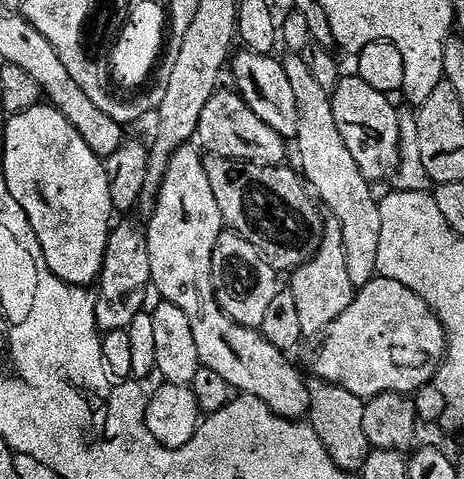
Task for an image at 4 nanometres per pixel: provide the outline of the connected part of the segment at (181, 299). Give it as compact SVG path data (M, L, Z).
M182 147L170 158L156 196L156 209L150 213L149 220L152 221L146 224L146 235L155 291L160 291L167 303L178 306L178 310L186 314L194 330L201 365L226 378L229 388L266 402L266 406L284 420L303 421L310 408L305 377L300 377L299 370L288 364L284 357L287 355L272 345L263 332L234 322L216 301L212 285L212 252L226 225L222 210L218 210L214 190L210 190L210 178L206 178L199 147Z

